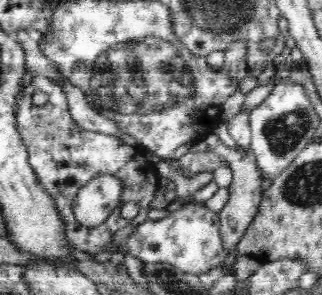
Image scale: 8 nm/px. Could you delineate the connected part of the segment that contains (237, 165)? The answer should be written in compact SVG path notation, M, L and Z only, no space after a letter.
M208 132L204 136L208 144L209 150L216 152L222 156L233 172L233 181L229 186L229 198L224 208L219 212L220 230L223 233L223 243L228 253L232 252L232 248L236 247L243 237L244 231L252 222L254 216L258 214L261 198L262 198L262 173L258 169L254 152L250 150L242 150L240 147L229 148L222 144L218 135Z

